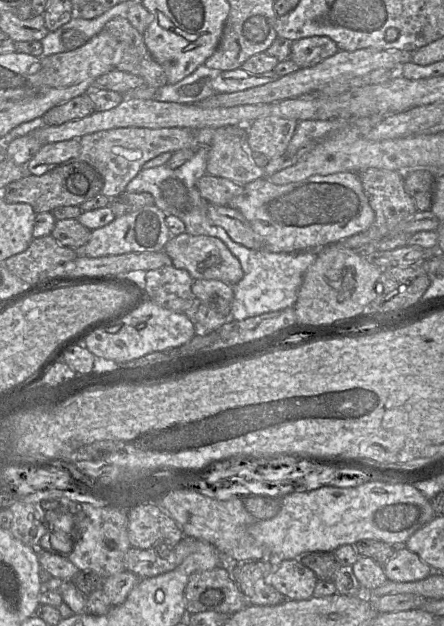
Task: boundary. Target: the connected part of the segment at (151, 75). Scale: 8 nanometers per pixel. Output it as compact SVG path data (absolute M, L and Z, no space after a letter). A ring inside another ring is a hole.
M125 17L111 19L106 23L104 30L116 37L122 46L122 58L116 65L116 70L128 72L143 78L145 85L149 87L160 88L168 84L163 67L149 53L143 35Z

